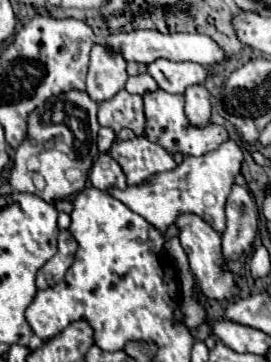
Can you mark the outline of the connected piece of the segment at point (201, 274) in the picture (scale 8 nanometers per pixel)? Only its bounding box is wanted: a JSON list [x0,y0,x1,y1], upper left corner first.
[175,213,237,299]

